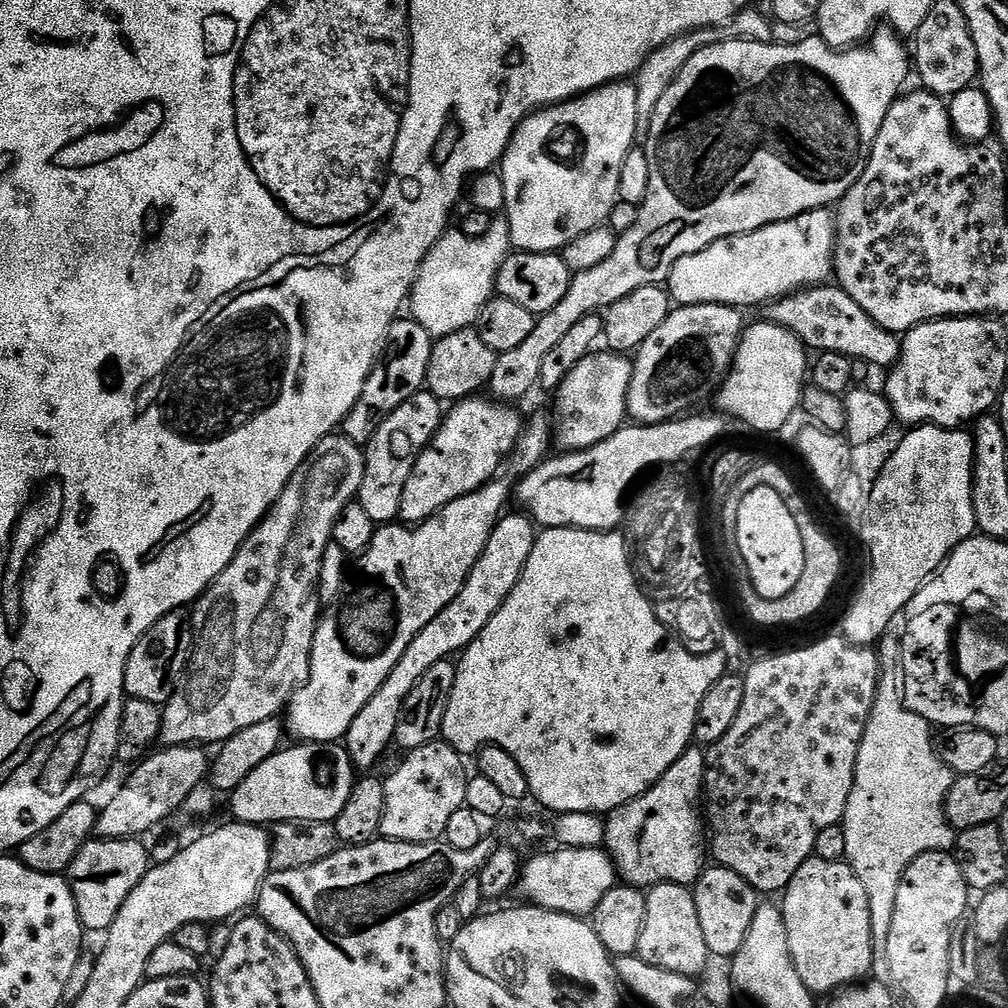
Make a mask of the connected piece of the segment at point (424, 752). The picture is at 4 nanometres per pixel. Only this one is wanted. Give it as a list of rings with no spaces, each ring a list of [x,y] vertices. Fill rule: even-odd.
[[[443,739],[411,749],[405,756],[408,757],[393,770],[392,777],[384,780],[386,810],[382,814],[380,836],[386,840],[401,840],[411,844],[435,844],[443,837],[454,810],[465,807],[464,799],[469,777],[469,773],[464,772],[465,757],[445,744]]]

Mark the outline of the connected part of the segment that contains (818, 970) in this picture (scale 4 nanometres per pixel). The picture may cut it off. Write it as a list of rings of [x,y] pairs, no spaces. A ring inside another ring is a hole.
[[[815,858],[802,862],[802,866],[798,866],[798,874],[790,878],[784,889],[782,899],[786,938],[790,942],[794,970],[798,970],[798,978],[802,978],[809,992],[832,994],[863,981],[867,977],[864,975],[873,971],[870,898],[866,898],[866,889],[862,882],[858,882],[858,874],[854,874],[847,862],[826,862]]]

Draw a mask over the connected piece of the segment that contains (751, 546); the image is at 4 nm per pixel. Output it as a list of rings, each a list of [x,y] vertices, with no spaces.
[[[759,488],[750,490],[746,498],[742,498],[742,506],[738,509],[737,520],[737,540],[738,550],[745,558],[746,570],[749,572],[749,578],[752,579],[754,590],[766,599],[778,599],[783,595],[790,593],[798,583],[798,578],[802,575],[803,564],[806,562],[806,554],[803,553],[802,533],[798,522],[795,521],[796,513],[782,502],[782,494],[778,490],[769,488]]]

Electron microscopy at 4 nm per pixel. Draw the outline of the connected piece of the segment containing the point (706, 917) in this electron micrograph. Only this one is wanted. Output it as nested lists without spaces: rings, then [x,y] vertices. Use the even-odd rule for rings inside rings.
[[[708,866],[695,882],[694,902],[698,906],[698,919],[702,926],[702,934],[706,937],[709,953],[713,957],[735,956],[742,942],[746,942],[746,934],[750,934],[750,922],[754,920],[758,907],[756,889],[750,886],[750,882],[746,882],[746,878],[738,878],[734,870]]]

